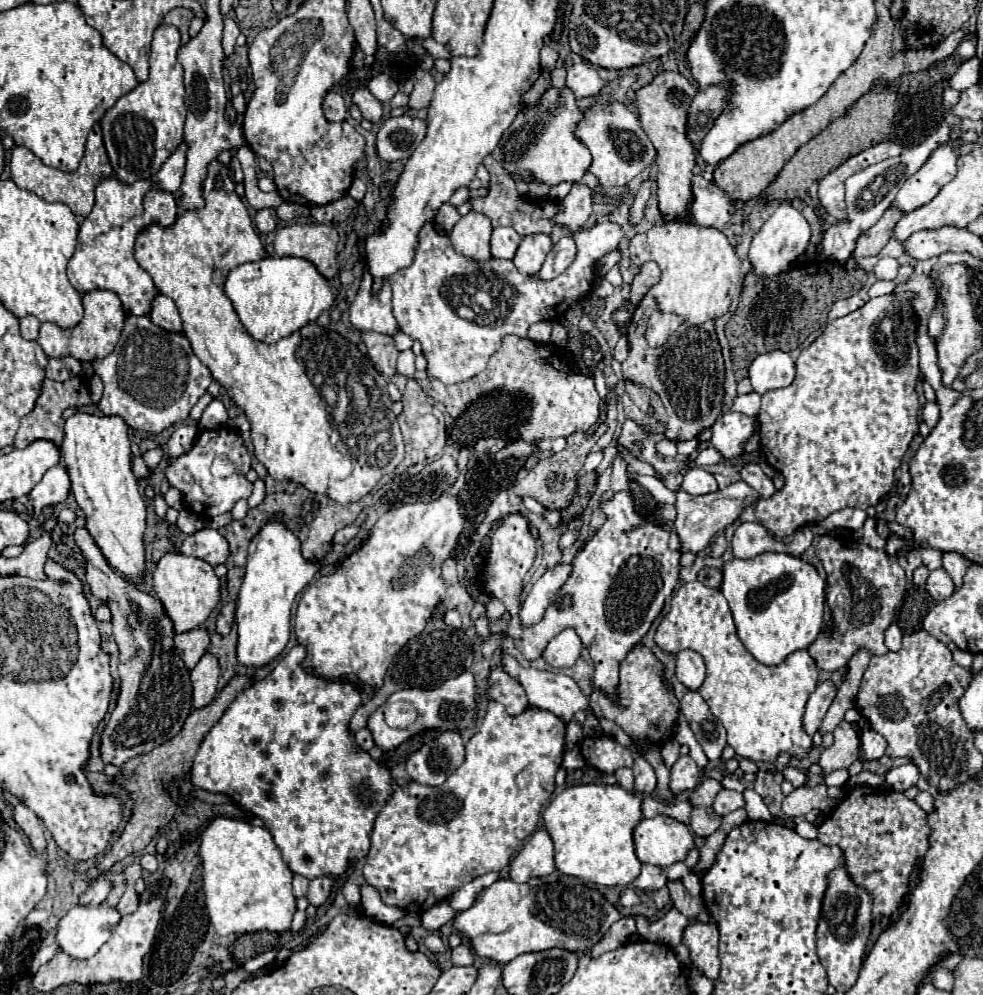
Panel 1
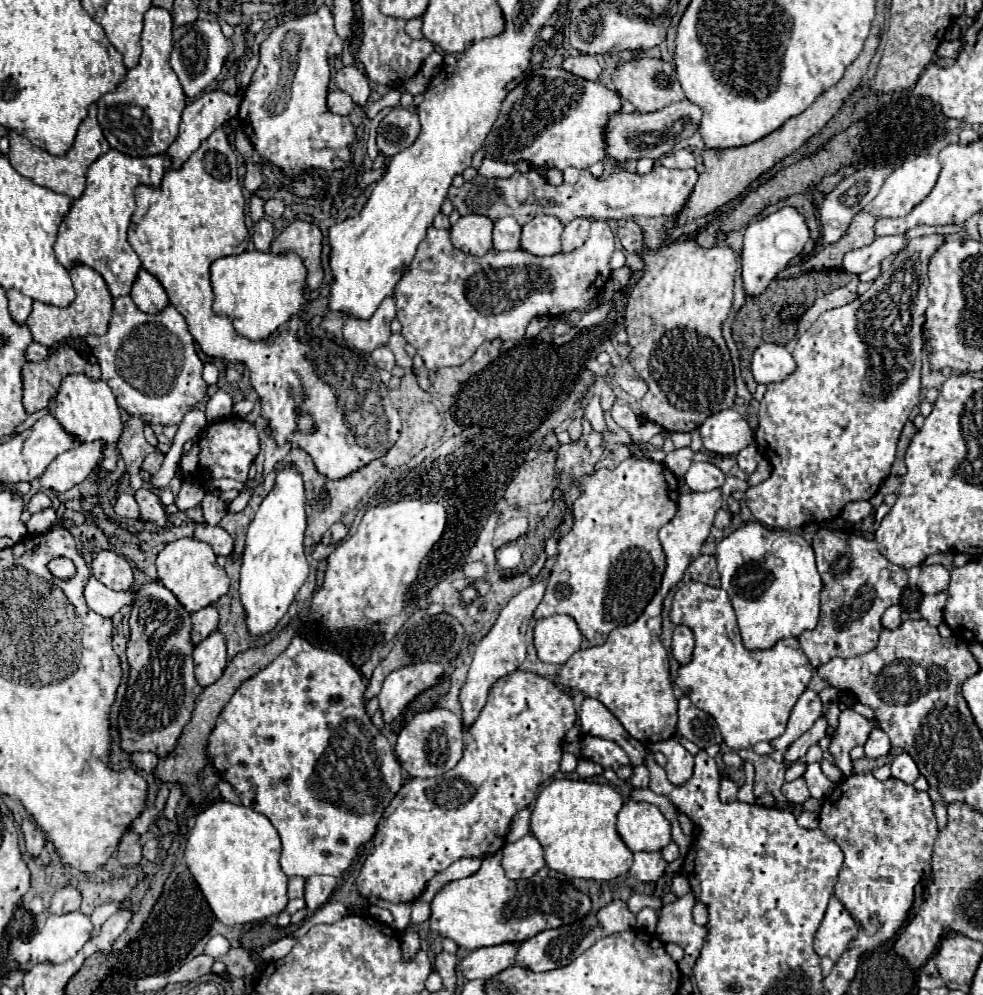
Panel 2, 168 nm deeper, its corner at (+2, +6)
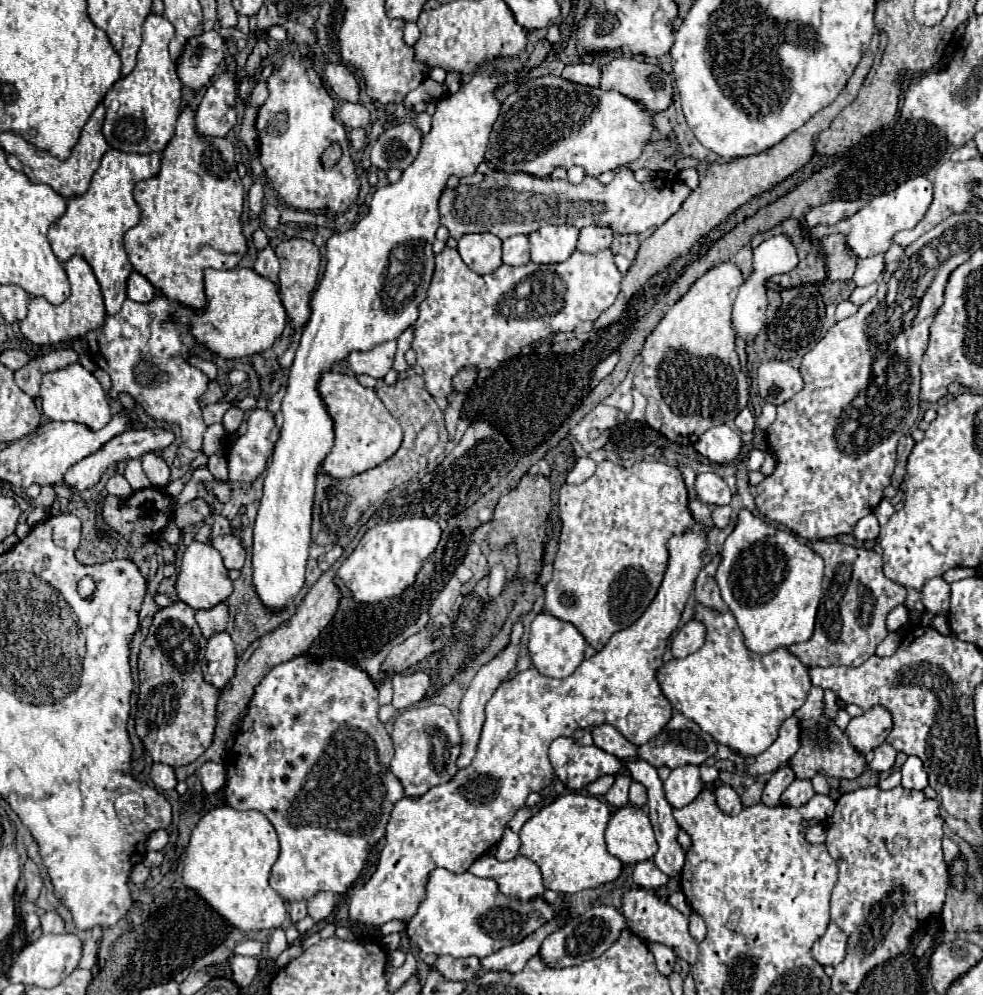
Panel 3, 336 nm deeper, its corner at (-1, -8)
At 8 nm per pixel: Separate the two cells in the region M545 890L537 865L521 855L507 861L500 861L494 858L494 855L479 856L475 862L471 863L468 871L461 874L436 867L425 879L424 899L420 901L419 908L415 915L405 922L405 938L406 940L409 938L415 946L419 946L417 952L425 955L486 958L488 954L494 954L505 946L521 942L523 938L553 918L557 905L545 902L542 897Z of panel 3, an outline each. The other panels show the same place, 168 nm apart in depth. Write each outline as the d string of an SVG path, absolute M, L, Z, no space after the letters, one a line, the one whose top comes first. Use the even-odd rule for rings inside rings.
M494 855L479 856L468 872L495 880L501 893L521 902L542 897L546 890L537 865L521 855L507 861L500 861Z
M434 868L428 874L424 883L424 899L419 903L419 908L412 918L405 922L406 940L409 938L415 946L419 946L417 952L425 955L449 955L452 958L468 958L475 956L479 959L486 958L488 954L494 954L505 946L511 946L521 942L523 938L535 932L545 922L551 920L555 914L557 905L547 904L543 897L521 902L517 898L511 898L498 890L497 883L491 878L481 878L471 873L457 874L446 868Z

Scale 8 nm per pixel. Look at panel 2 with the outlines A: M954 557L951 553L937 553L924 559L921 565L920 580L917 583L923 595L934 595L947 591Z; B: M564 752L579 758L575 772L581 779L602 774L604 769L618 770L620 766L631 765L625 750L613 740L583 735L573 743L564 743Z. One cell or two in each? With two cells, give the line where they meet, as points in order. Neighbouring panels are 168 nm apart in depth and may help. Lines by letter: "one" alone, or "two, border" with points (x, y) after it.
A: two, border (923, 565), (941, 563), (950, 569)
B: two, border (579, 758), (584, 757), (595, 761), (605, 768)

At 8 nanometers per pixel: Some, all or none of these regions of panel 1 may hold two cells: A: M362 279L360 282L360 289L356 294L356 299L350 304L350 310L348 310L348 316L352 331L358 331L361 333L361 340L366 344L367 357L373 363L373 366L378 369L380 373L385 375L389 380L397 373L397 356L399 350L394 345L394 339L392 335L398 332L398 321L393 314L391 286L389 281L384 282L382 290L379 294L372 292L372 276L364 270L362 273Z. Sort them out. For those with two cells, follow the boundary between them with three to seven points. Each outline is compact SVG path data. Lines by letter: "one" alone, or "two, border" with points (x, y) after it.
A: two, border (361, 333), (375, 331), (391, 336)

